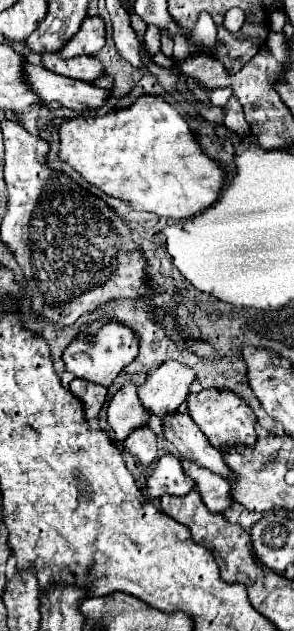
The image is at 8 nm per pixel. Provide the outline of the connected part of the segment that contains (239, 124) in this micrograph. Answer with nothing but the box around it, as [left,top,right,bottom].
[224,97,248,135]

